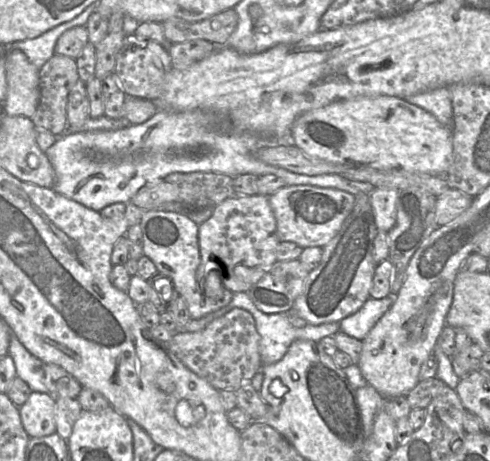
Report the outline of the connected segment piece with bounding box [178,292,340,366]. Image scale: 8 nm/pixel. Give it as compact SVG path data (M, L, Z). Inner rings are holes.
M240 292L233 294L232 300L227 306L213 313L210 313L200 319L191 319L186 326L181 329L178 329L178 332L197 332L203 330L210 322L222 317L234 308L244 309L249 312L254 318L256 331L260 337L259 352L262 366L280 361L286 354L291 343L297 339L311 340L318 343L322 338L327 336L334 336L340 331L339 323L326 323L317 326L307 324L305 327L302 328L295 328L291 325L289 321L289 312L277 314L263 313L254 305L254 303L251 301L250 297L246 292Z

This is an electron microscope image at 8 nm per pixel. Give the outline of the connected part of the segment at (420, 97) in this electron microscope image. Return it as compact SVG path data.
M449 87L420 92L406 97L405 100L428 111L441 124L452 126L453 107Z

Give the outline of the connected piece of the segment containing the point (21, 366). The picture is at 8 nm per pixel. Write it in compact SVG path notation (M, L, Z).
M11 333L8 354L14 361L16 375L22 379L32 392L49 394L49 389L45 385L44 363L33 356Z

